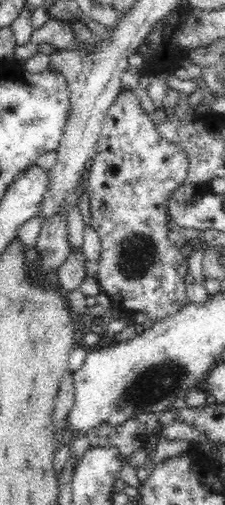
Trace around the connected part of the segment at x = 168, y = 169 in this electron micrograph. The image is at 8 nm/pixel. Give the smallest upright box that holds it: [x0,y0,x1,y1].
[87,89,190,321]

